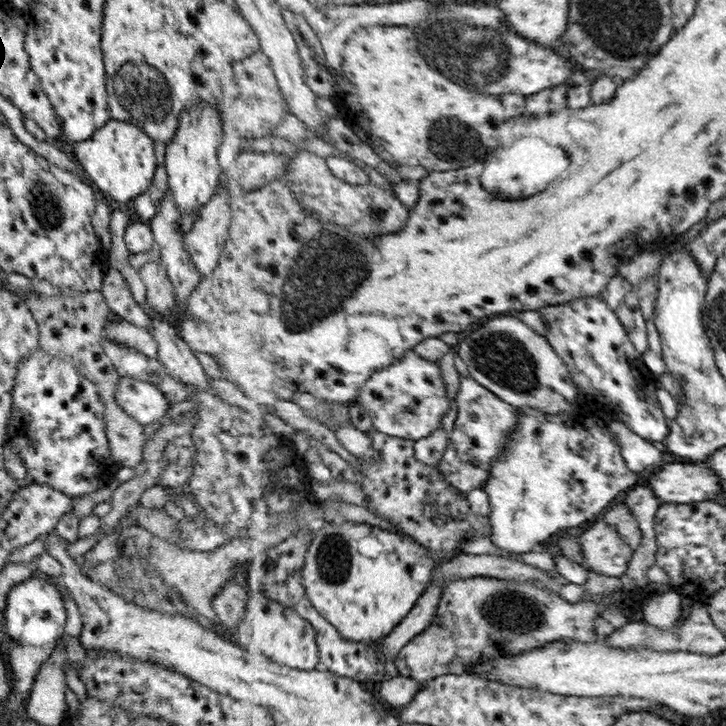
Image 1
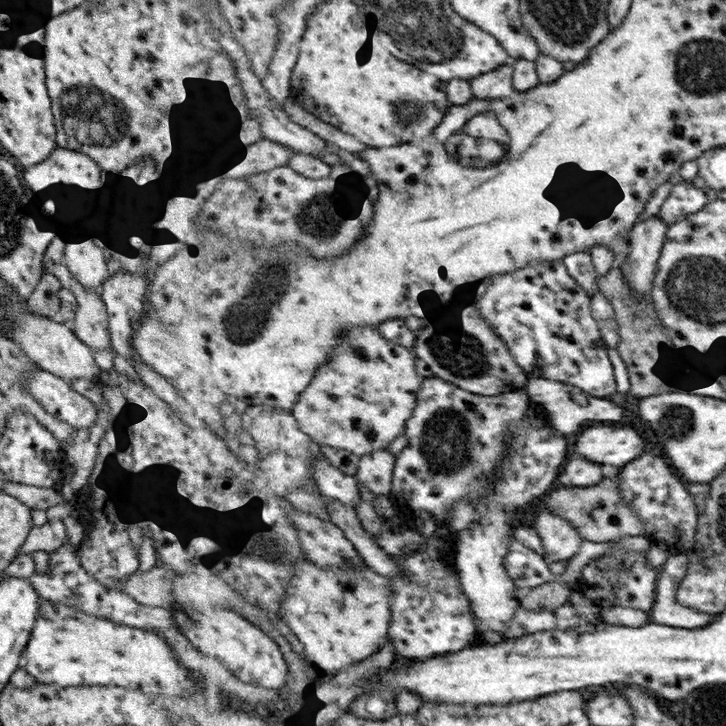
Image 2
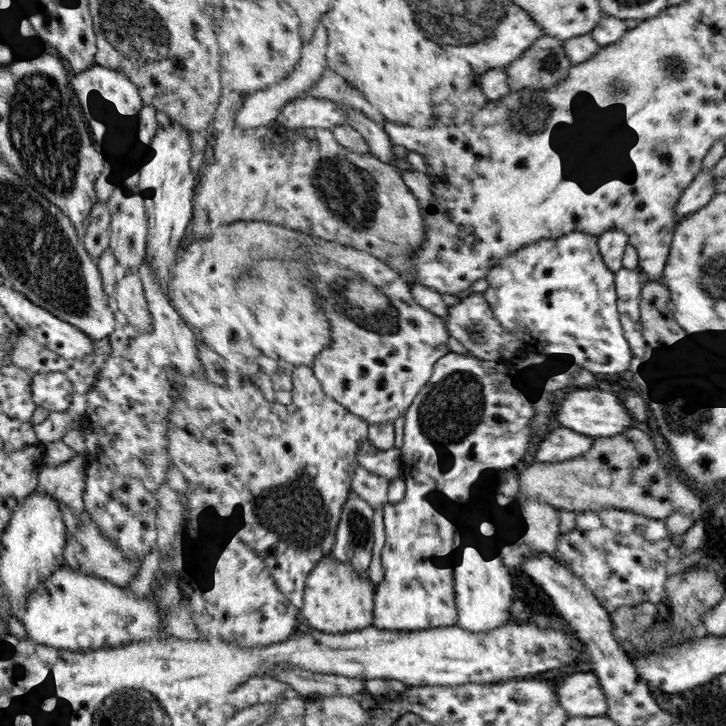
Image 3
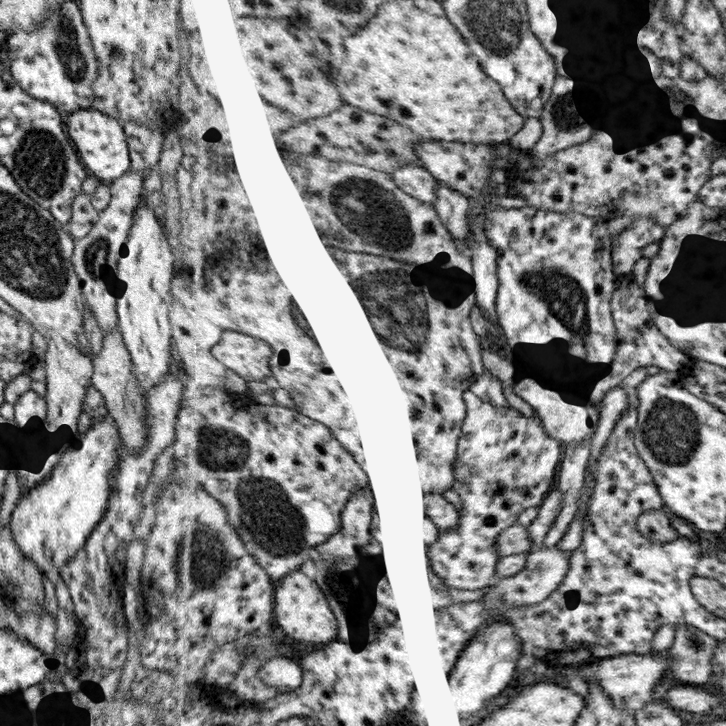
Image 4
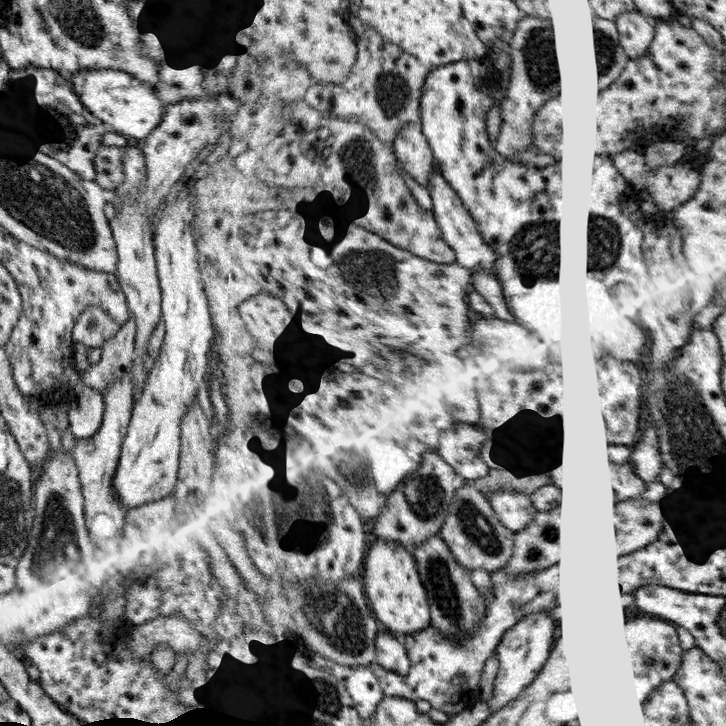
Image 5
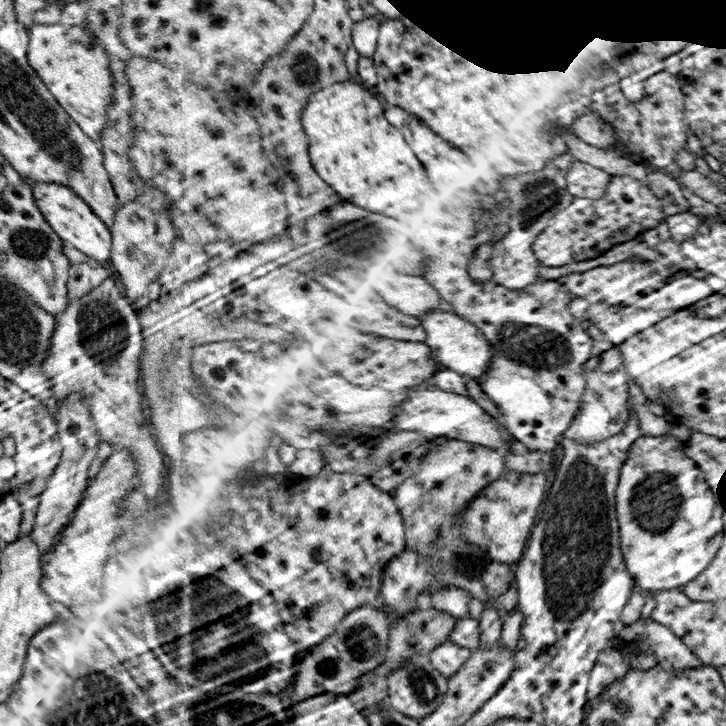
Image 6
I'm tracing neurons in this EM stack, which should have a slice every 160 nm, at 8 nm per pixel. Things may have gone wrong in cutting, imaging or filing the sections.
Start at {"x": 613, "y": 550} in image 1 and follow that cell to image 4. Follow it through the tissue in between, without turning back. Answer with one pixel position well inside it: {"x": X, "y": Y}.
{"x": 548, "y": 568}

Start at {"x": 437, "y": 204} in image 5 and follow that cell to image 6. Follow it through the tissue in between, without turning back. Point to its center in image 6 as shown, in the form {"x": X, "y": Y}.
{"x": 461, "y": 344}

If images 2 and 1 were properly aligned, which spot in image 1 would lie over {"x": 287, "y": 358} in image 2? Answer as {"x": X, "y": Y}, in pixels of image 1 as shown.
{"x": 340, "y": 352}

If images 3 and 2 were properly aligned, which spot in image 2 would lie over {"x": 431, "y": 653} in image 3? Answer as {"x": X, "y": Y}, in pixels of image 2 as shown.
{"x": 444, "y": 675}

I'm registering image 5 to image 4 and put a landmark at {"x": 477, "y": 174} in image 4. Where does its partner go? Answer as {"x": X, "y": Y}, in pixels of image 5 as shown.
{"x": 449, "y": 113}

